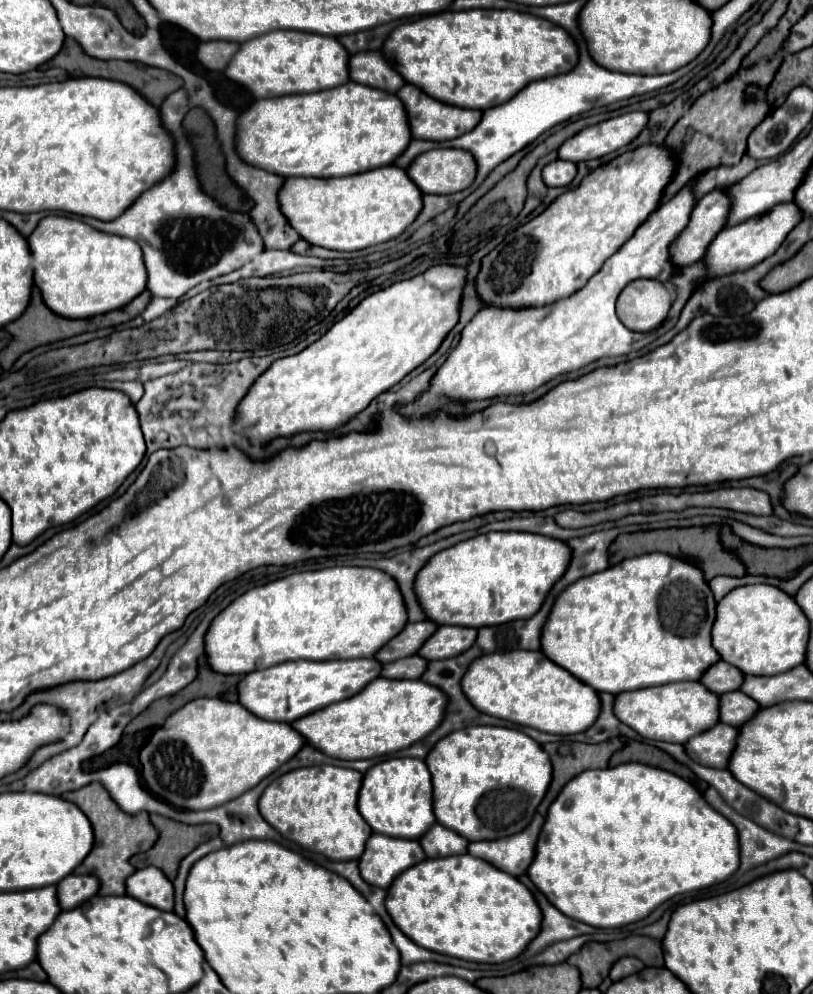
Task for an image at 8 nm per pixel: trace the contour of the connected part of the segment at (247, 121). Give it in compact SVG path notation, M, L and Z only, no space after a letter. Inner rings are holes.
M348 82L338 88L312 94L290 94L256 100L248 110L240 114L236 132L238 152L248 164L270 170L284 178L290 176L332 178L332 176L360 174L370 168L392 164L408 148L410 142L412 132L408 130L408 114L404 112L404 104L400 104L398 96L356 82Z

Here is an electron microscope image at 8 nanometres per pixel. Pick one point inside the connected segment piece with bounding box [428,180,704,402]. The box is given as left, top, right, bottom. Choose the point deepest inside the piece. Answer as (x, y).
(500, 352)

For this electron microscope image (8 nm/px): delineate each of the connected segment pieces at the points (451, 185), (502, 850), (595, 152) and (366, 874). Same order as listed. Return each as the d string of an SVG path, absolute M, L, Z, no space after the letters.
M436 148L420 154L410 164L408 174L424 194L456 194L472 186L476 168L468 150Z
M536 814L528 824L528 828L524 828L516 836L504 836L500 840L470 842L468 854L482 858L512 876L522 876L526 874L528 866L534 860L536 842L538 842L542 824L544 824L544 818Z
M628 112L618 118L610 118L602 124L588 126L576 136L568 138L558 148L558 156L560 160L582 162L582 160L594 160L612 154L622 146L630 144L634 138L638 138L638 134L646 126L648 126L646 112Z
M372 834L360 856L360 874L372 886L390 888L406 868L420 860L426 860L426 854L418 840Z

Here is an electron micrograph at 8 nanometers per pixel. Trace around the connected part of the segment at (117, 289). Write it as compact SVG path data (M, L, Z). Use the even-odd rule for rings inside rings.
M52 214L40 220L38 228L28 236L28 242L32 250L34 282L42 290L42 298L48 308L64 318L92 318L112 310L120 310L146 290L148 276L144 268L144 252L140 244L130 238L96 230L82 220Z

